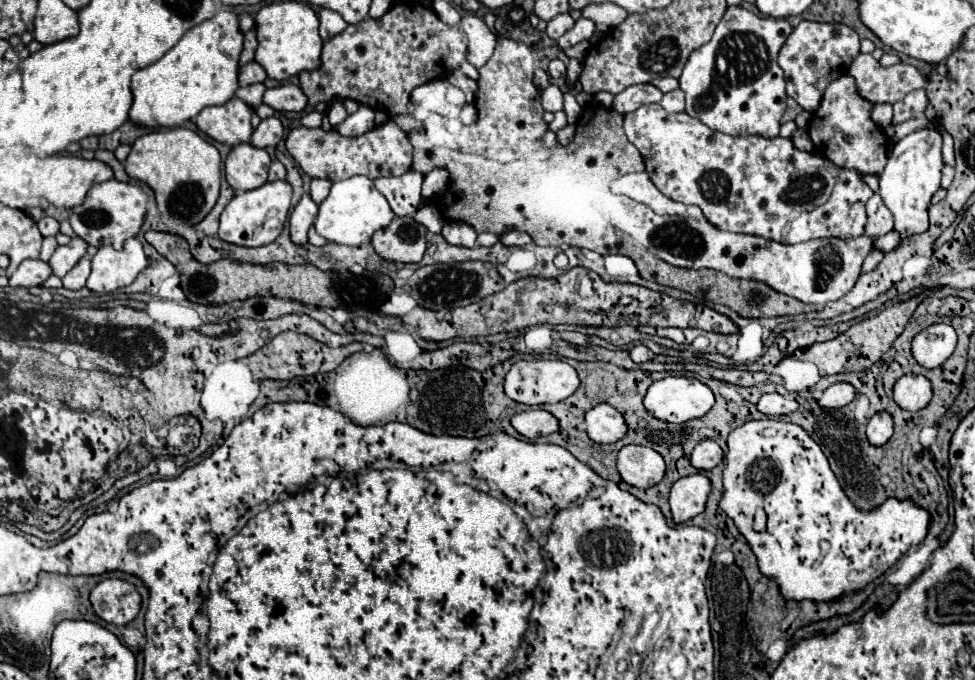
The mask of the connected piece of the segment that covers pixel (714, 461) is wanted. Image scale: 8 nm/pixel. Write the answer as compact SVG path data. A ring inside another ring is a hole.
M704 440L704 442L696 444L690 462L698 470L712 470L722 462L722 458L724 458L722 448L714 440Z

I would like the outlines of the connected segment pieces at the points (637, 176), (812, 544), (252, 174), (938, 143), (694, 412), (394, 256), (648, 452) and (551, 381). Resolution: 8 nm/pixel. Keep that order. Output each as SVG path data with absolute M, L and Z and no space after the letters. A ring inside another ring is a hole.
M632 172L632 174L624 174L618 180L612 182L610 190L614 194L624 194L636 202L642 202L646 206L650 206L656 214L678 214L678 216L692 216L698 220L706 220L706 216L700 212L700 208L696 206L686 206L680 202L674 202L670 198L666 198L650 180L650 176L646 172Z
M774 418L750 420L728 436L724 496L720 500L720 508L734 520L742 536L748 540L758 558L760 572L778 580L780 592L788 600L828 602L844 592L864 588L874 578L884 574L910 546L920 544L930 524L928 512L914 506L910 500L888 498L872 512L864 514L856 510L830 470L826 454L808 436L808 432L796 424ZM756 506L762 506L766 512L766 528L760 532L754 528Z
M250 144L234 146L226 160L226 180L234 190L254 190L266 184L270 156L262 148Z
M920 130L904 136L888 156L888 164L880 174L880 196L884 204L894 214L894 230L902 240L908 240L912 234L922 234L928 230L928 208L930 198L940 188L940 174L944 168L942 162L942 136L936 130Z
M668 376L648 388L644 406L652 416L680 424L708 414L714 406L714 394L696 378Z
M396 216L390 226L378 230L372 236L374 250L390 262L402 262L402 264L418 264L426 252L426 228L414 220L414 216Z
M624 446L618 452L618 472L630 486L650 488L662 480L664 470L664 458L648 446Z
M564 359L520 360L510 368L504 382L506 394L512 400L528 404L528 406L540 406L540 404L566 400L570 394L576 392L578 386L580 386L580 378L576 370L568 362L564 362Z

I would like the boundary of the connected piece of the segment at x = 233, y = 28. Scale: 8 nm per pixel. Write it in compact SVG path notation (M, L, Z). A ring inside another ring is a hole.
M218 12L216 16L190 28L180 38L180 42L172 50L168 50L158 62L134 72L132 84L130 84L132 96L134 96L132 108L128 112L130 122L148 126L148 128L176 128L182 122L194 118L202 108L226 104L238 88L238 68L240 68L238 58L242 52L242 40L244 36L238 30L238 18L232 12Z

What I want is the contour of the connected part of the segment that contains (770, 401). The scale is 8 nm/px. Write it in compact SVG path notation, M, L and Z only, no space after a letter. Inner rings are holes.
M764 394L756 406L766 416L784 416L798 410L798 402L794 396L780 396L780 394Z

